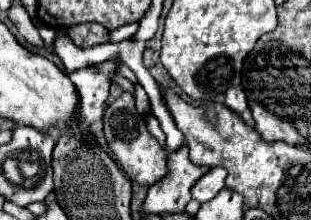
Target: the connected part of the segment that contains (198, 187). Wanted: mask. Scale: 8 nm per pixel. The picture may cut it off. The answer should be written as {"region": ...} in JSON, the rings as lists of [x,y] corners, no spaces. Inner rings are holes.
{"region":[[[213,167],[209,173],[205,173],[201,177],[199,183],[193,185],[193,189],[191,189],[193,199],[197,199],[199,203],[211,201],[225,187],[225,177],[227,177],[227,169]]]}

